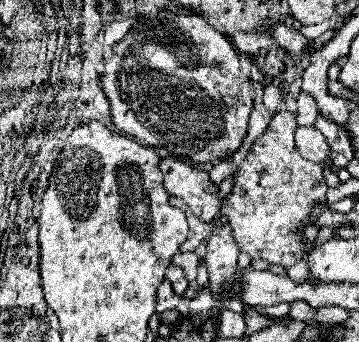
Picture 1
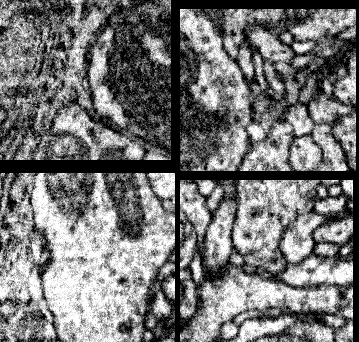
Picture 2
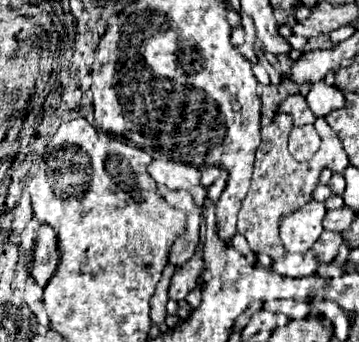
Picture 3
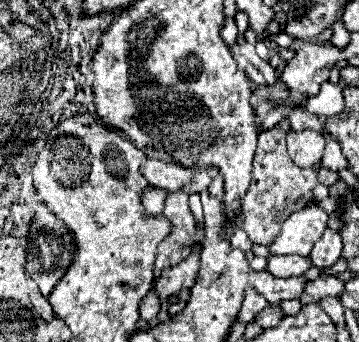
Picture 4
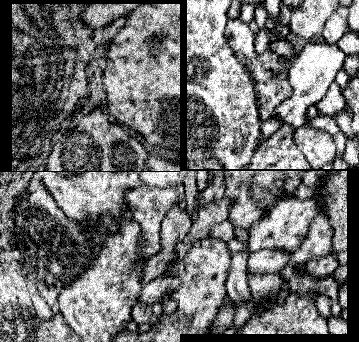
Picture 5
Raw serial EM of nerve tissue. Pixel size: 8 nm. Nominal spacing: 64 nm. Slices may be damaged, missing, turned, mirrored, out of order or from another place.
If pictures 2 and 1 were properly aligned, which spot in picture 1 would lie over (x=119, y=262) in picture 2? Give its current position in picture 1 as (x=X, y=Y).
(x=121, y=254)

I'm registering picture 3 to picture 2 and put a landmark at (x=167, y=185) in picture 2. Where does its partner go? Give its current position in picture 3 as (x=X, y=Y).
(x=173, y=180)

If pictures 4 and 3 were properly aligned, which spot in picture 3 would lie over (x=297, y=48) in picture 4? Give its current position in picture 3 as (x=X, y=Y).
(x=297, y=50)

